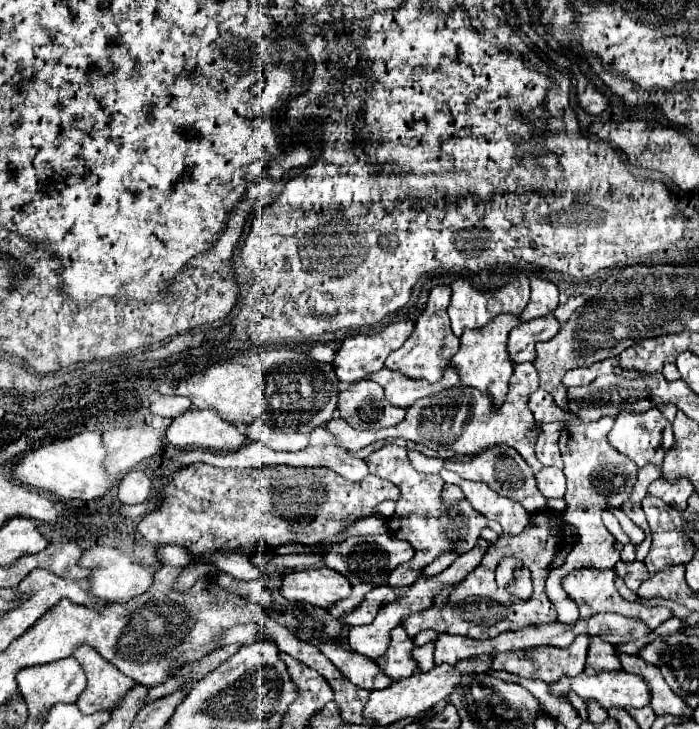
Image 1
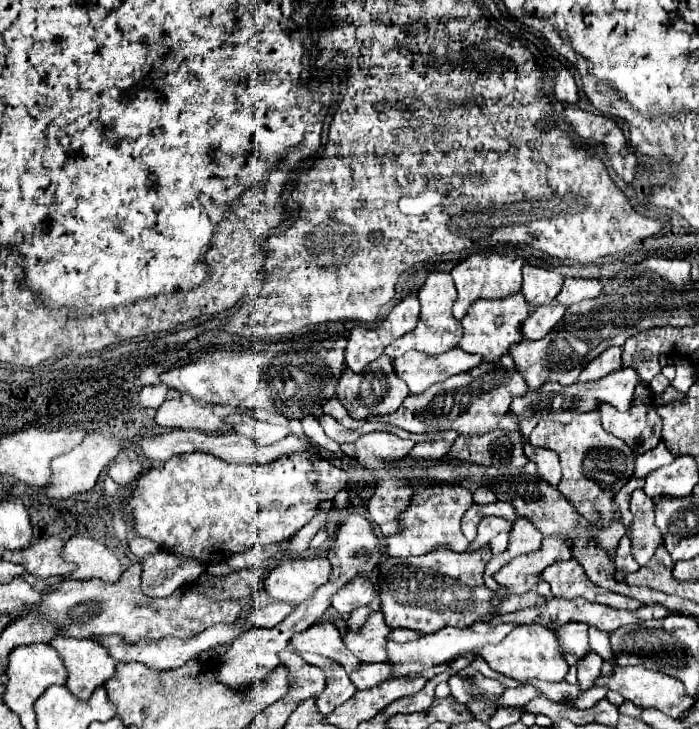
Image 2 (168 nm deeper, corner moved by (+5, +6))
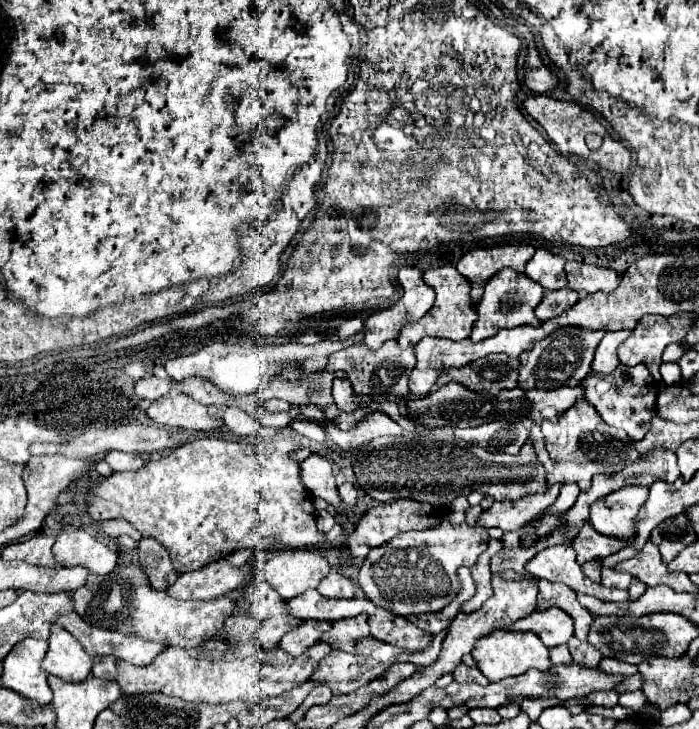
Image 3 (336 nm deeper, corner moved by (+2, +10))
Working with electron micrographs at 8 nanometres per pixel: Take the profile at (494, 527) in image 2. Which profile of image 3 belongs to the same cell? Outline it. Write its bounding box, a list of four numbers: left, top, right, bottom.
[478,484,560,530]

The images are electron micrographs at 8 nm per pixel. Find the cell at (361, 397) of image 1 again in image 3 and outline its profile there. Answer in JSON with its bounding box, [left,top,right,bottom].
[328,340,416,394]

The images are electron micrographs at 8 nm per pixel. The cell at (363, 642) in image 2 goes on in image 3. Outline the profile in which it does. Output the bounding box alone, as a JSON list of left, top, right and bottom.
[320,616,370,652]

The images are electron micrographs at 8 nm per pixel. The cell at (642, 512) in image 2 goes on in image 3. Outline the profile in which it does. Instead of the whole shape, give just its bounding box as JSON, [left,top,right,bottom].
[590,486,648,538]

